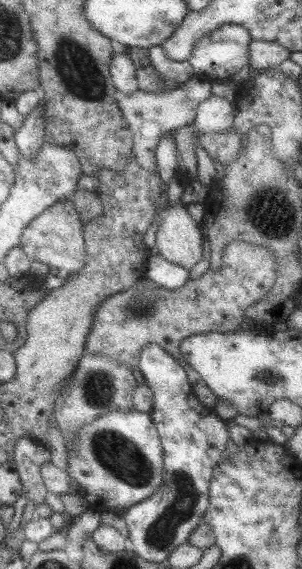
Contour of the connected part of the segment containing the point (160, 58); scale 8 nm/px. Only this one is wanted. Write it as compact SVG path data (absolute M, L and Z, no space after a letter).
M151 45L147 48L148 59L155 71L161 77L161 88L159 91L173 91L177 89L187 79L196 77L195 71L191 69L191 65L186 62L173 63L173 59L169 59L163 51L161 45Z

